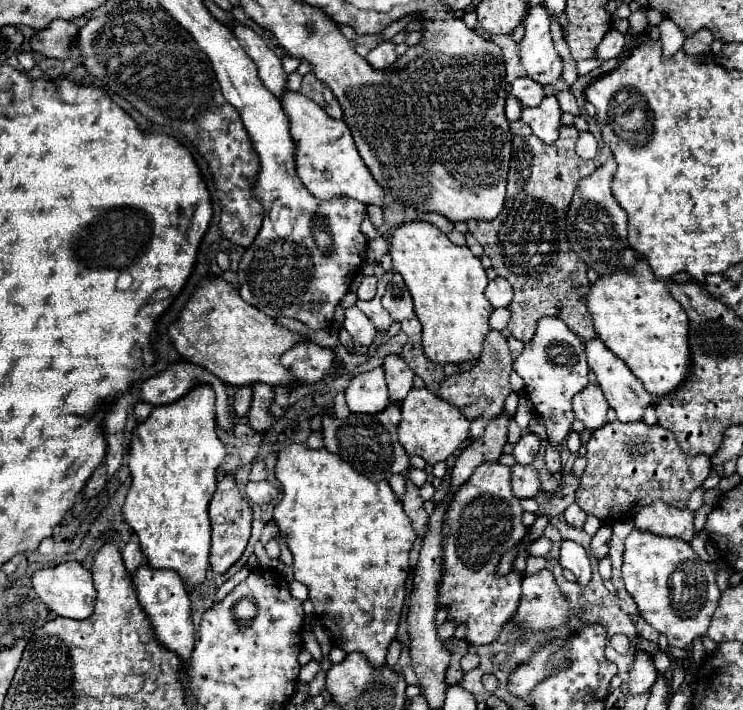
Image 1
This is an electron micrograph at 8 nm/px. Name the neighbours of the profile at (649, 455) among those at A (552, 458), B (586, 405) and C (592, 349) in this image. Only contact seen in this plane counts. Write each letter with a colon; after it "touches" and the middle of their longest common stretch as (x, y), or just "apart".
A: apart
B: touches (599, 428)
C: touches (629, 421)

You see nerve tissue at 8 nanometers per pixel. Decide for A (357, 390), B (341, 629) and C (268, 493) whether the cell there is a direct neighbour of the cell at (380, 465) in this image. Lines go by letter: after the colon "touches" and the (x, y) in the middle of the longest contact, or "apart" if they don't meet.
A: touches (372, 413)
B: touches (353, 466)
C: apart

